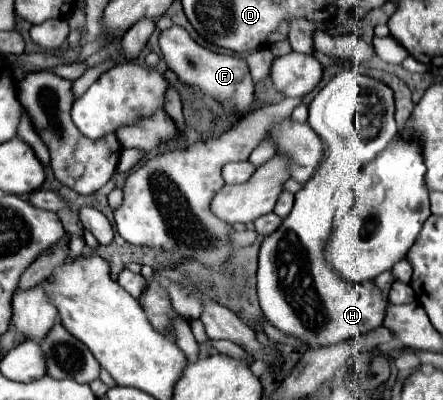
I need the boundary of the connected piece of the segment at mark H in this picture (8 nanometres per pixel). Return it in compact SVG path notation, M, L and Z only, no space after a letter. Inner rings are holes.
M352 68L336 74L308 106L308 124L328 144L328 158L318 166L302 190L296 192L294 208L288 218L284 218L282 226L266 236L260 246L258 300L272 326L310 346L338 344L364 336L382 324L386 300L372 282L342 282L342 278L326 266L322 250L332 226L334 194L344 194L348 186L352 188L358 182L362 168L394 140L398 134L394 112L394 90L382 80L354 72ZM368 82L370 88L362 90L364 110L358 112L358 120L368 122L370 112L370 132L357 132L356 110L352 112L352 108L356 108L356 98L360 98L360 86L368 86Z

